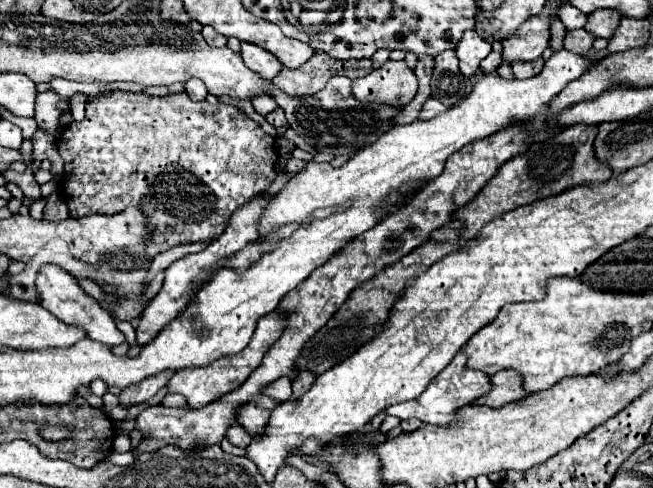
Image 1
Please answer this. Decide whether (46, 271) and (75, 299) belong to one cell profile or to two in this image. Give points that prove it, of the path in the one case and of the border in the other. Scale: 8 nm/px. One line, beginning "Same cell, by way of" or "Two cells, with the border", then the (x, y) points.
Same cell, by way of (63, 283)

